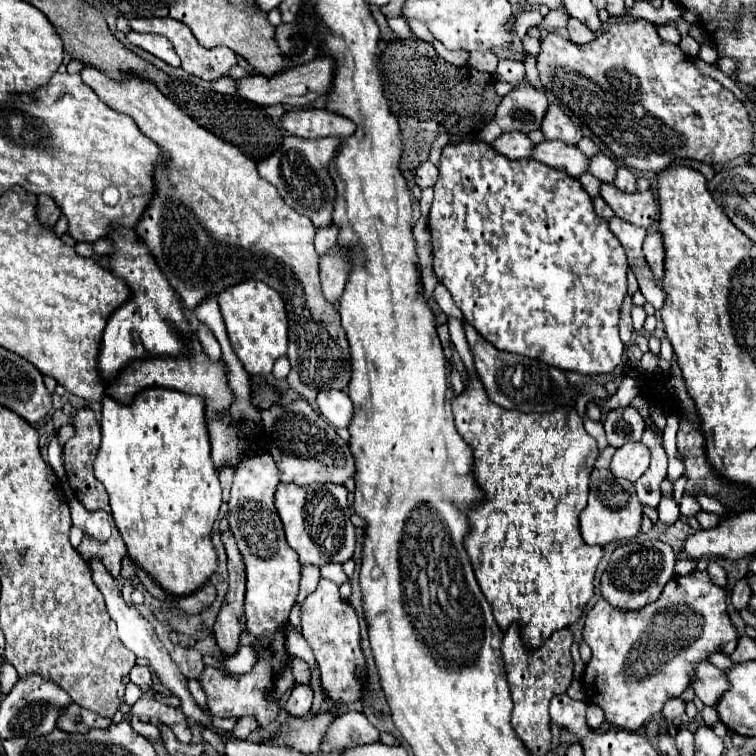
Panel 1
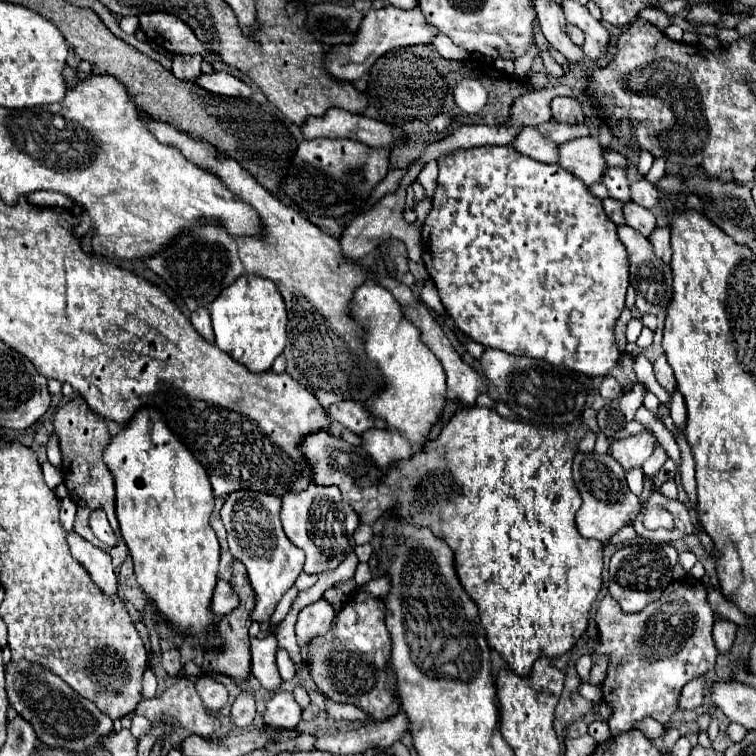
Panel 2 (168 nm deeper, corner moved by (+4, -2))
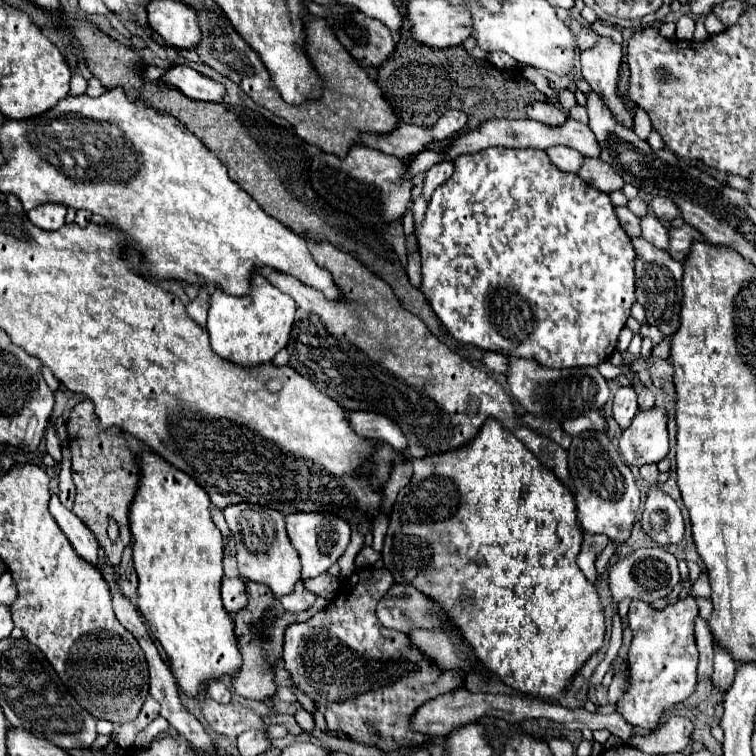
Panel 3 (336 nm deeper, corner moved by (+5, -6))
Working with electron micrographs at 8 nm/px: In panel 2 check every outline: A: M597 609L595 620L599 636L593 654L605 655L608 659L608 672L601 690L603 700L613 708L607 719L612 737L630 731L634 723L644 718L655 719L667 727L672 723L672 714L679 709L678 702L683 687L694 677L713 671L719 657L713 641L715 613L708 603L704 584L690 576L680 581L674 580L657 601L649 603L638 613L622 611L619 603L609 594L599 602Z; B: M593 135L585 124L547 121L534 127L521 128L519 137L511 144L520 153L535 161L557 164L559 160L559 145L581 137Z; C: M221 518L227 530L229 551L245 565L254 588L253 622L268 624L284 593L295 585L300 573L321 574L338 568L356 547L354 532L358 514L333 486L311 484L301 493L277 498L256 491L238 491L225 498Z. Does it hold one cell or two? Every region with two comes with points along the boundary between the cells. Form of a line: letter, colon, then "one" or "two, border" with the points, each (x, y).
A: one
B: two, border (534, 128), (553, 140), (558, 146)
C: two, border (281, 498), (280, 524), (285, 536), (304, 553), (303, 571)

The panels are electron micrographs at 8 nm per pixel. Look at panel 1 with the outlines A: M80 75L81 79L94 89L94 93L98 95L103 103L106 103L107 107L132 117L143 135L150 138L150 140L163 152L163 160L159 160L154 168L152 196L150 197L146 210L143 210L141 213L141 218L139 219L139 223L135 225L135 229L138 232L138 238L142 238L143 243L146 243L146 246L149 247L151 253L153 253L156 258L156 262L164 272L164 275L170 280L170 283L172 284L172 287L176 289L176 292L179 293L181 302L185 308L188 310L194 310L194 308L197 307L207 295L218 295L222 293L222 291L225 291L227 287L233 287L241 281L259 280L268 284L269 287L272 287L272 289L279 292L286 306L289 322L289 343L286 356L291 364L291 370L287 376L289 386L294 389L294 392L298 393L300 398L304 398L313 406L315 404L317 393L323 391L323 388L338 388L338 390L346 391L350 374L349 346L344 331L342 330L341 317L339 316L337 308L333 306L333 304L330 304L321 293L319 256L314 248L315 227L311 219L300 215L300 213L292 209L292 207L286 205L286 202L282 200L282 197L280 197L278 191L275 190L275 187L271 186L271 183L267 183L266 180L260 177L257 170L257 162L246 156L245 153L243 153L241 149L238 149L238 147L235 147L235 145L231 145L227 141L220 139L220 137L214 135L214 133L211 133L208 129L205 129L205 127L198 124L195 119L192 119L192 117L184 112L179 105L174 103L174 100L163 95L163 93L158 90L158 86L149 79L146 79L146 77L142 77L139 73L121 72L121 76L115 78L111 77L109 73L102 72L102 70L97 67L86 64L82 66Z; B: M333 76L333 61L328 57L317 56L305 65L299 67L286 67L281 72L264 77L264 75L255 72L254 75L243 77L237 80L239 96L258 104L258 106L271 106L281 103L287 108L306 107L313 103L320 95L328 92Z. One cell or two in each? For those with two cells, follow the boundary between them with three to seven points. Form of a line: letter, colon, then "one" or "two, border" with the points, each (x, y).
A: one
B: one

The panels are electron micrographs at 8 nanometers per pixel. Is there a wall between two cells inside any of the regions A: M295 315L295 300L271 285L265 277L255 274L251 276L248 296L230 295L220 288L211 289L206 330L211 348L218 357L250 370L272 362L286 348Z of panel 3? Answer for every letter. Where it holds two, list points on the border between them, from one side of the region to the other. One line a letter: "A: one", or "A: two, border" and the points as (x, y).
A: one

